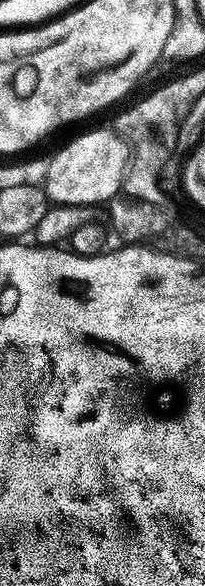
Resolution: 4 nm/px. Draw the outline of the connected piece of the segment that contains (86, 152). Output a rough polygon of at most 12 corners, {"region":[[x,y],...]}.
{"region":[[90,130],[54,154],[51,203],[92,206],[121,191],[123,145]]}

